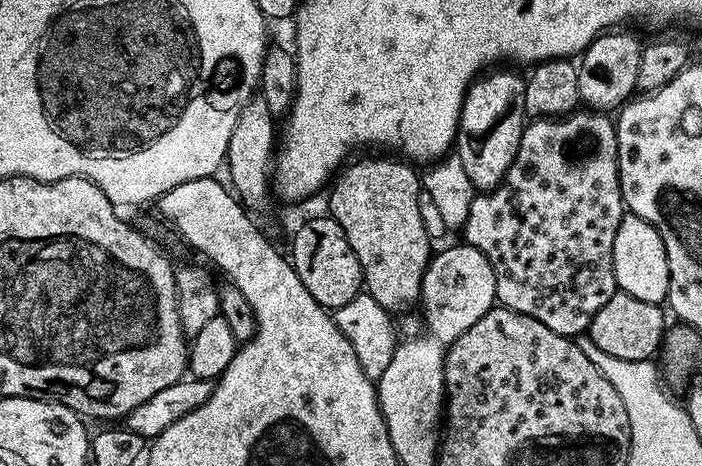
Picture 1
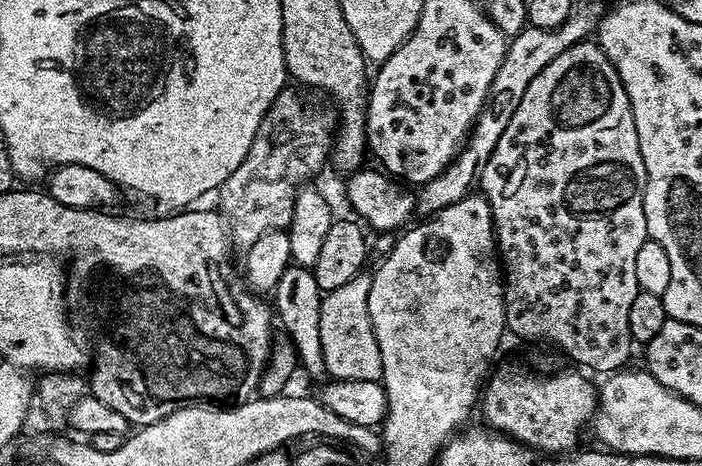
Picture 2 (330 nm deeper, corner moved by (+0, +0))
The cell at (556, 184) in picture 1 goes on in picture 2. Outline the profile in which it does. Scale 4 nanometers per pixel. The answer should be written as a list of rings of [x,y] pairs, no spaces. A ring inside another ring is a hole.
[[[581,42],[570,46],[546,70],[542,70],[526,86],[514,118],[510,118],[498,146],[490,154],[490,162],[482,170],[478,181],[479,191],[492,208],[492,227],[496,233],[496,247],[502,261],[502,279],[504,281],[504,323],[507,331],[524,340],[545,340],[556,348],[561,348],[572,360],[577,360],[584,370],[593,368],[596,372],[611,374],[621,371],[634,349],[630,334],[630,306],[640,293],[638,274],[634,271],[634,262],[638,262],[638,250],[650,239],[644,213],[644,191],[646,190],[646,162],[642,162],[642,146],[638,146],[638,130],[634,126],[634,114],[630,110],[630,98],[618,78],[618,70],[606,58],[599,43]]]

